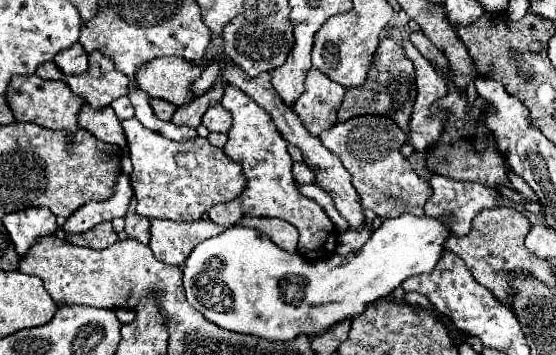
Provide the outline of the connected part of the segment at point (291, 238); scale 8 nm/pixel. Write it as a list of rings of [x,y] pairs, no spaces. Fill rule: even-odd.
[[[244,217],[240,219],[242,227],[252,227],[262,231],[264,235],[268,235],[276,245],[280,245],[286,251],[296,251],[296,239],[298,239],[298,231],[294,225],[290,225],[288,221],[280,221],[280,219],[268,219],[268,217]]]

